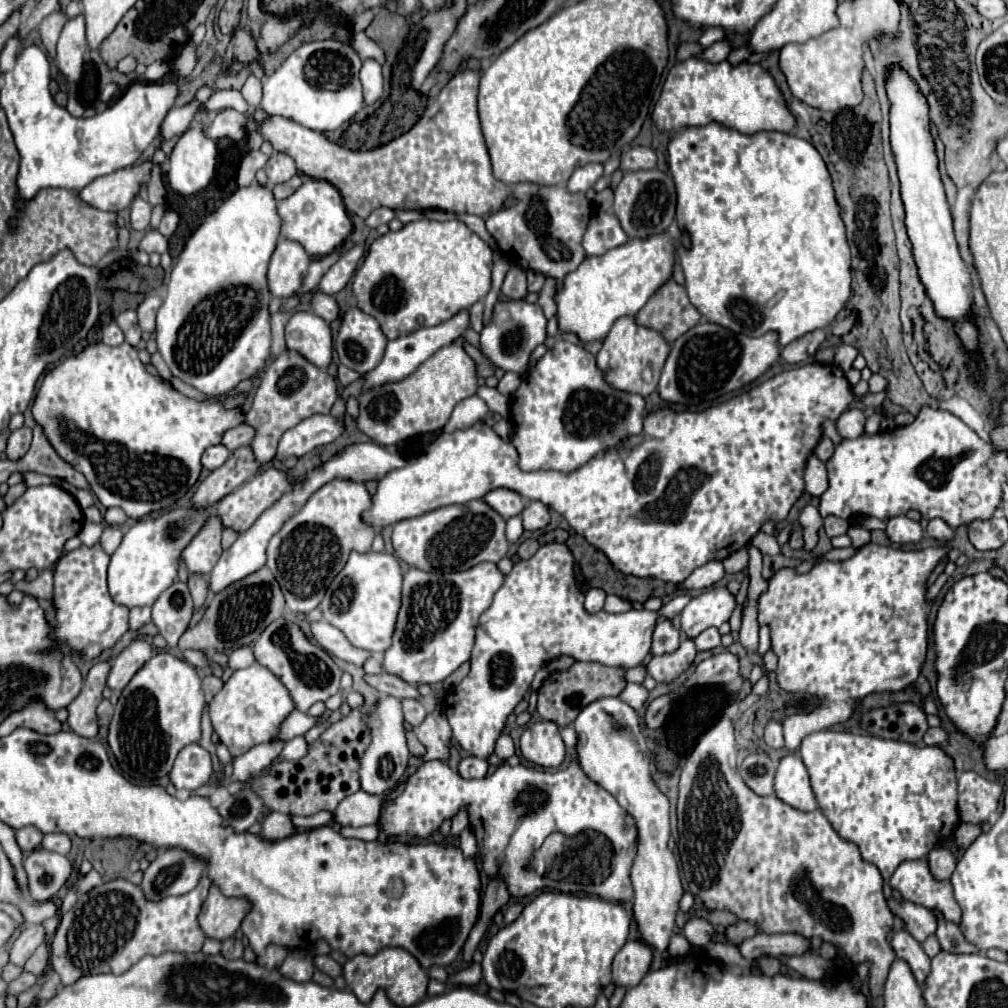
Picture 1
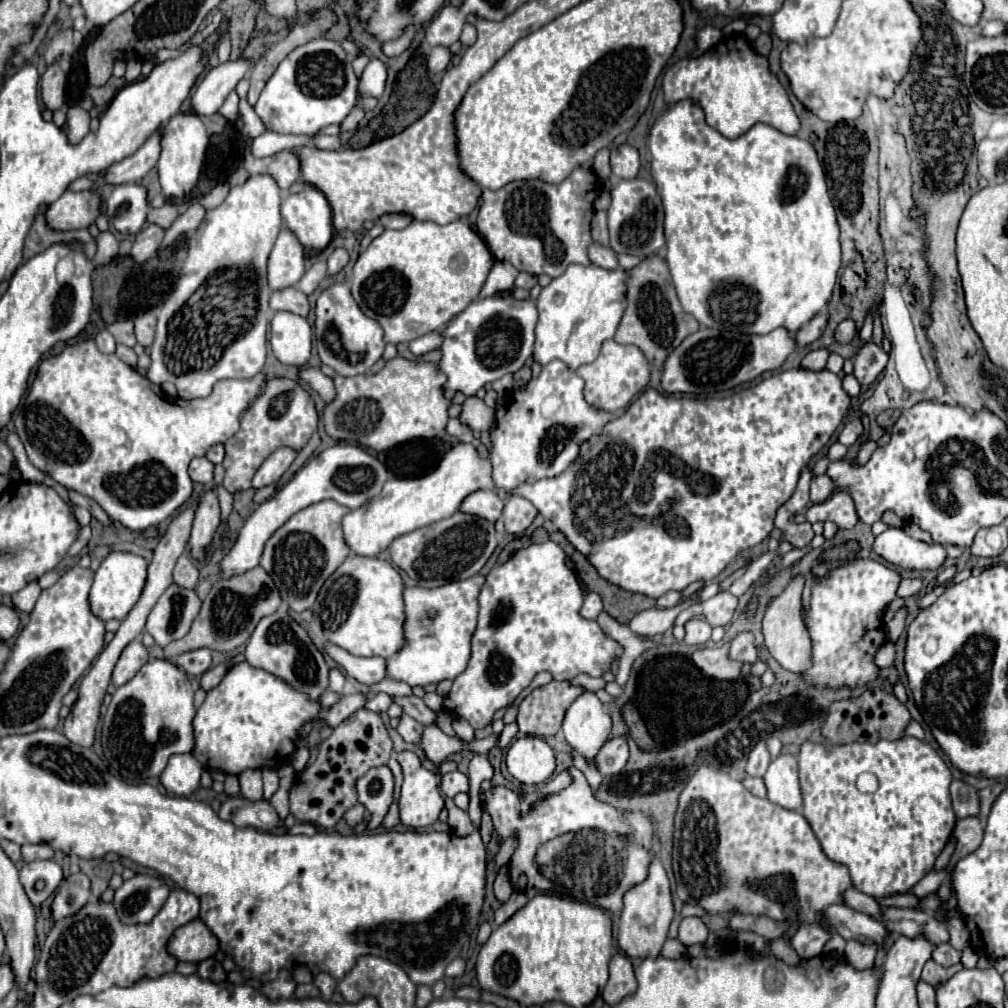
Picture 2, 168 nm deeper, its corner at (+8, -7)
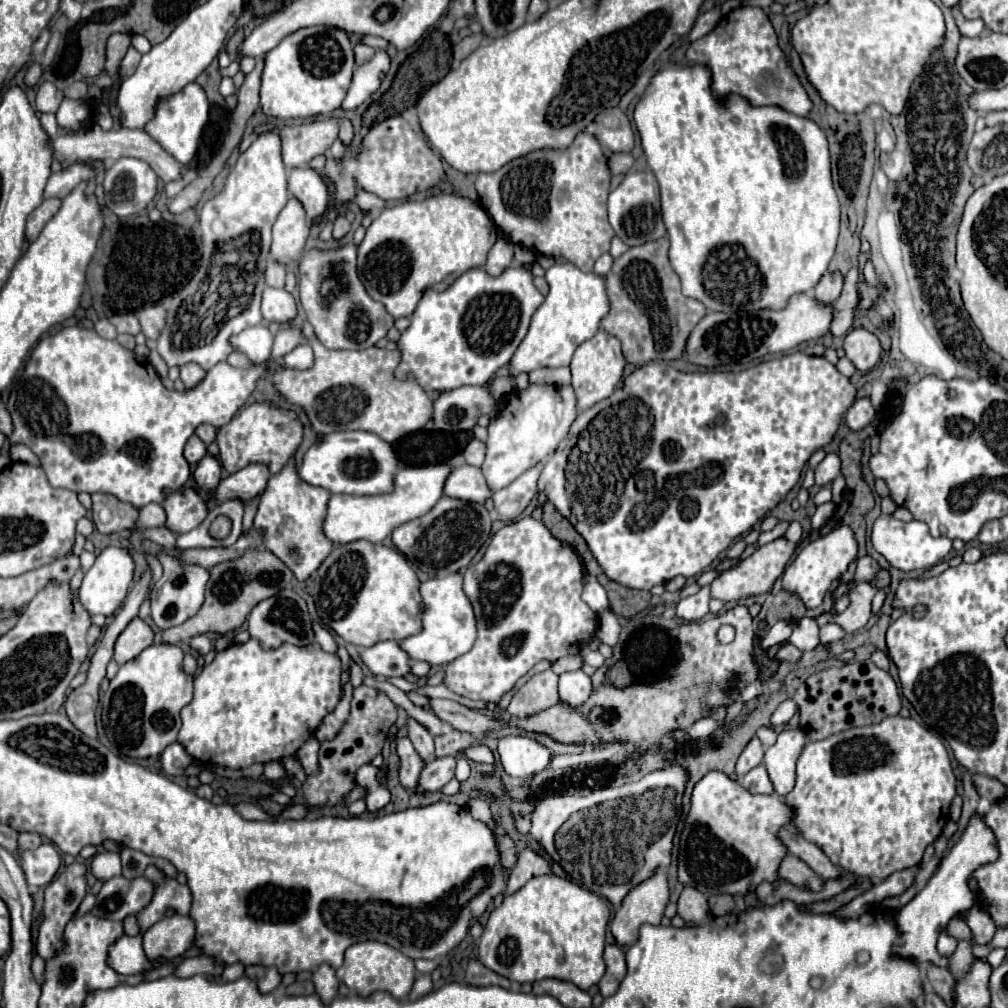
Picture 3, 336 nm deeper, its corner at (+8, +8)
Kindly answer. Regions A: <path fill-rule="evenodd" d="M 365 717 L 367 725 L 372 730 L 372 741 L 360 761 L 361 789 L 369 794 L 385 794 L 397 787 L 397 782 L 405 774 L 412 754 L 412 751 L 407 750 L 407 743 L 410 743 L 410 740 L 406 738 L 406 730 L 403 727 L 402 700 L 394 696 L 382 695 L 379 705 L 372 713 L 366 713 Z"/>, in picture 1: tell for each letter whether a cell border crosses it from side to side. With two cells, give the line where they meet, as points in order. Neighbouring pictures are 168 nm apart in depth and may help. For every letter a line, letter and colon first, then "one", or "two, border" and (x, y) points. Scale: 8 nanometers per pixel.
A: one

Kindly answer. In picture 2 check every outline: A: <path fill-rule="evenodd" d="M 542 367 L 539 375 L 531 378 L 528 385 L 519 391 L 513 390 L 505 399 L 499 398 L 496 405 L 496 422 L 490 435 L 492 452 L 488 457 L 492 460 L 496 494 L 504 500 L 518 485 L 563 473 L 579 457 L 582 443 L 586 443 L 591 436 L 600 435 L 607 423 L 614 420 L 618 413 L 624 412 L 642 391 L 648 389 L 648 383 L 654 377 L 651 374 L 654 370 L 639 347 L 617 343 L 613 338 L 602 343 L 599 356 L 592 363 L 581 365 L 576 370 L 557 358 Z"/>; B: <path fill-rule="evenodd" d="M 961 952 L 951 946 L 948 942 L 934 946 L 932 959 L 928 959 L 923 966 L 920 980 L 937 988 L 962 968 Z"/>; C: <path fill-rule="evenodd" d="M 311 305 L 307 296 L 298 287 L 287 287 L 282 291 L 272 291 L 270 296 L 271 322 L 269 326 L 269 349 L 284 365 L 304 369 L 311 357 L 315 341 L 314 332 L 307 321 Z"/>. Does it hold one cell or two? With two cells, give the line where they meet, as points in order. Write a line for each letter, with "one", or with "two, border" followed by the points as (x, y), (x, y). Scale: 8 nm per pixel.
A: two, border (576, 369), (576, 373), (583, 380), (584, 397), (592, 405), (616, 415)
B: two, border (932, 960), (946, 967), (952, 964), (959, 964)
C: two, border (273, 313), (278, 310), (289, 310), (306, 318)

